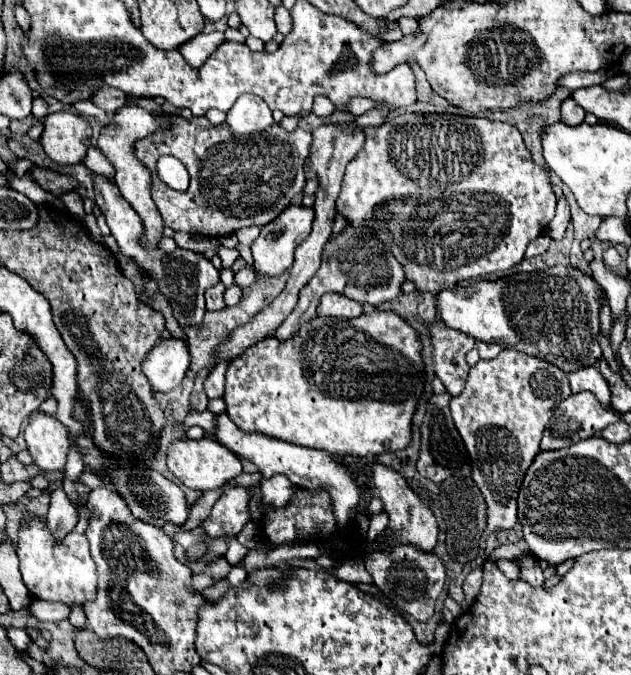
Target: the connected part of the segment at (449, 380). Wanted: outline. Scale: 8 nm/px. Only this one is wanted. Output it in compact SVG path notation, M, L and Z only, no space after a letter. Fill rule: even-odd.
M439 320L431 326L431 338L433 338L433 366L437 378L445 384L451 396L459 396L469 376L469 364L465 356L475 346L475 340L453 328L447 328Z

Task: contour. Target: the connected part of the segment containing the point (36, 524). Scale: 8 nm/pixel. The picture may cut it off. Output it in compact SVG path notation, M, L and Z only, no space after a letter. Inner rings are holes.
M25 514L17 530L17 556L21 560L21 576L33 598L63 602L67 606L85 606L97 596L97 564L89 554L85 534L69 532L63 540L55 540L47 522L35 514Z

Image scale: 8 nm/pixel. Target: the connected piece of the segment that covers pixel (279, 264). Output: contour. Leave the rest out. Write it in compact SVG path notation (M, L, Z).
M291 204L289 208L285 208L285 212L281 212L281 216L277 216L277 220L273 220L273 224L265 224L265 228L261 228L259 238L251 244L253 270L259 276L267 276L267 278L281 276L285 270L289 270L293 264L295 248L311 232L311 222L313 222L313 208L305 208L301 204Z

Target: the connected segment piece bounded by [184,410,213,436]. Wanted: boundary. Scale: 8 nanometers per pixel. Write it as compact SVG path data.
M205 410L205 412L195 412L195 414L189 414L187 420L185 420L184 432L186 433L191 426L201 426L205 430L205 434L209 436L209 424L213 424L213 412Z

